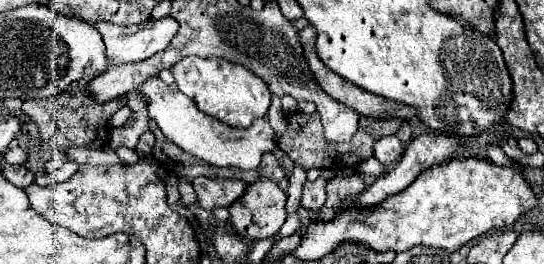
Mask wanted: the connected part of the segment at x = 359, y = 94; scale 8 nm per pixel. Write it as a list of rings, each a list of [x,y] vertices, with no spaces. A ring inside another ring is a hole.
[[[306,26],[304,30],[298,32],[300,44],[302,44],[302,48],[304,48],[304,58],[306,58],[308,66],[310,66],[310,70],[312,70],[316,82],[320,84],[320,88],[322,88],[328,96],[332,96],[332,98],[338,100],[338,102],[344,102],[346,106],[350,106],[352,110],[356,110],[356,112],[362,114],[362,116],[372,116],[372,118],[410,118],[410,116],[416,116],[416,110],[414,110],[412,106],[406,106],[406,104],[400,104],[400,102],[392,102],[392,100],[388,100],[388,98],[380,98],[380,96],[376,96],[376,94],[372,94],[372,92],[366,92],[366,90],[358,88],[356,84],[344,80],[342,76],[334,74],[330,68],[326,68],[326,66],[322,64],[322,60],[316,56],[316,50],[314,50],[314,34],[316,34],[316,32],[314,32],[312,26]]]

